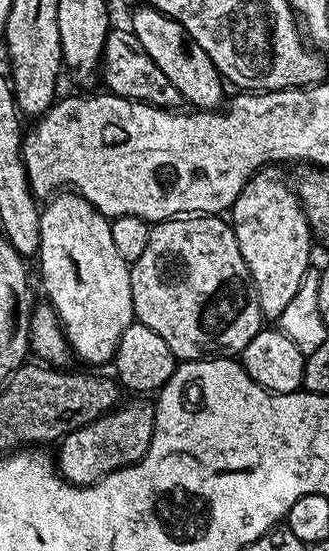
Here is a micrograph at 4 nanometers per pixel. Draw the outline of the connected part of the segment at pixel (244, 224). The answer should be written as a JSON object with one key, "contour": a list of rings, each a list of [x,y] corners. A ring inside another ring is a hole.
{"contour":[[[262,168],[253,175],[252,180],[239,192],[235,204],[231,208],[231,225],[235,232],[235,240],[239,240],[239,252],[243,252],[243,260],[251,272],[251,280],[255,284],[255,292],[259,300],[262,319],[277,320],[286,311],[287,304],[294,299],[304,282],[305,273],[311,267],[309,261],[309,238],[311,227],[305,210],[301,207],[298,191],[285,183],[285,178],[277,168]]]}

